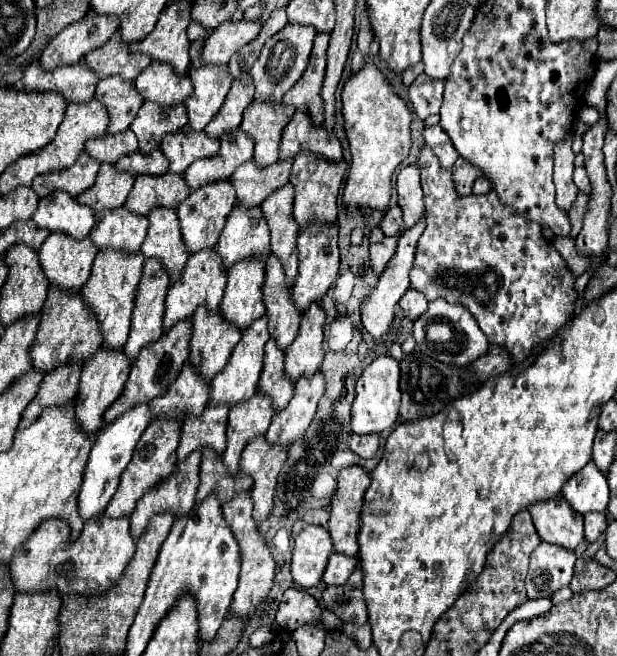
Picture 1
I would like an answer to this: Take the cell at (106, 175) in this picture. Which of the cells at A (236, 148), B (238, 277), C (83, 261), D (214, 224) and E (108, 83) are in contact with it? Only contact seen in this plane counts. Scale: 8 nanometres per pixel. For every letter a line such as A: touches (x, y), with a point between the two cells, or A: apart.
A: apart
B: apart
C: apart
D: apart
E: apart

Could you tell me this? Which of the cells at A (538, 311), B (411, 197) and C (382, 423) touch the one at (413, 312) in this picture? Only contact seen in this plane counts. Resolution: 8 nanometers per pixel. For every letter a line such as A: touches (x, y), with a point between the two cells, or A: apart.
A: touches (420, 292)
B: apart
C: apart

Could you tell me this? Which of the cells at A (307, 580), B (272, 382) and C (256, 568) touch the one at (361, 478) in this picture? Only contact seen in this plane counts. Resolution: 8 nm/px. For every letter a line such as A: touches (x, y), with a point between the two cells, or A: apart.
A: touches (331, 538)
B: apart
C: apart

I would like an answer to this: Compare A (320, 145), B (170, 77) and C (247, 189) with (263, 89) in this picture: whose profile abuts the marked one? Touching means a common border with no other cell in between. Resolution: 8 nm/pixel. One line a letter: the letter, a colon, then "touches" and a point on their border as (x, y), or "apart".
A: apart
B: apart
C: apart

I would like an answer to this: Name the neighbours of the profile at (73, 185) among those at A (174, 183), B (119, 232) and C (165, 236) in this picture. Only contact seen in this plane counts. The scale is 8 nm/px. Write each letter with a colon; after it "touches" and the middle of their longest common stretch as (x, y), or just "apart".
A: apart
B: apart
C: apart

